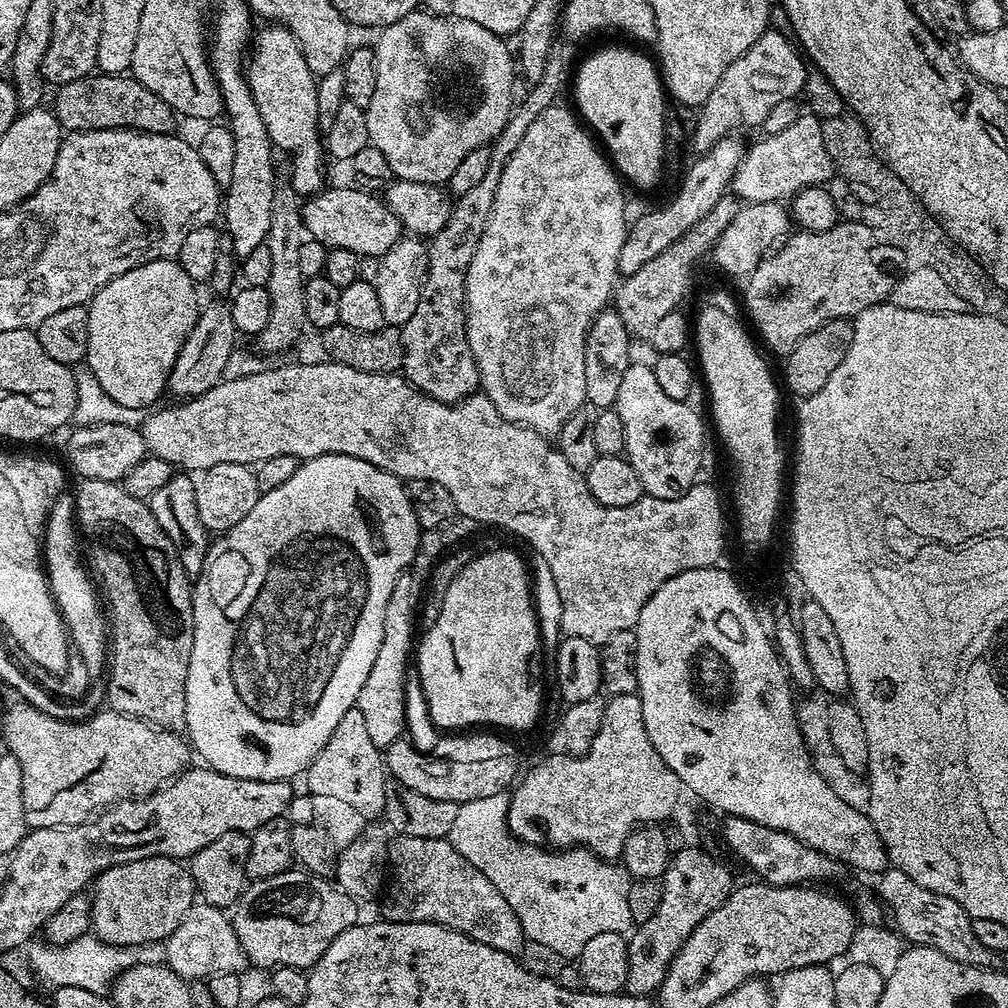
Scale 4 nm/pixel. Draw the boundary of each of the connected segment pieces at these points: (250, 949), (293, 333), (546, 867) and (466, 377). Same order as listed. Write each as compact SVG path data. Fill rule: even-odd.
M289 870L274 874L272 878L251 881L231 909L230 919L238 934L238 942L242 942L242 950L248 955L249 965L257 964L260 968L268 968L267 970L311 969L318 962L318 958L326 954L326 946L330 946L330 942L334 942L334 938L342 934L342 930L353 928L358 923L357 901L323 876L313 876L307 870L296 871Z
M286 170L279 171L273 183L273 205L266 241L271 259L270 282L267 286L270 294L270 322L266 322L266 330L262 330L254 340L254 344L257 344L255 347L264 354L284 352L287 348L294 347L308 324L306 298L302 295L306 271L304 272L304 264L300 261L300 255L304 252L306 233L304 221L301 218L301 207L302 198L294 190L291 173Z
M499 792L460 805L446 839L470 866L478 866L494 882L498 894L506 898L510 910L518 917L525 937L560 956L576 958L582 946L597 934L627 933L633 927L630 918L633 877L628 871L619 863L595 856L588 848L549 850L518 839L508 829L508 802L509 797Z
M490 158L485 177L475 188L455 199L446 226L427 241L428 273L422 286L422 298L418 298L418 306L410 322L400 328L404 379L438 402L457 404L467 396L477 395L480 388L478 366L466 338L466 270L470 266L470 258L474 258L474 250L478 250L500 177L496 168L492 168Z

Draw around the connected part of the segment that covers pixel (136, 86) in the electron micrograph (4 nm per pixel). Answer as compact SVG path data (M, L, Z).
M89 74L61 85L57 92L52 111L61 129L68 132L133 128L139 132L170 134L175 129L176 115L172 108L128 74Z

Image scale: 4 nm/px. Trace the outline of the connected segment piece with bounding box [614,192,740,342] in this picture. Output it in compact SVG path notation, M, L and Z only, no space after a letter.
M725 193L718 200L714 210L700 218L694 226L686 230L680 238L656 258L651 258L646 266L634 272L632 276L625 276L619 281L614 292L614 309L620 315L622 325L630 337L647 341L657 323L666 314L677 311L684 300L684 294L692 282L692 267L703 256L707 257L716 247L717 238L730 226L730 222L737 217L740 209L739 201L731 193Z

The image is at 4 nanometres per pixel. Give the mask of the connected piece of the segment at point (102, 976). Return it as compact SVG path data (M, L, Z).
M95 934L80 936L70 940L68 945L60 947L43 946L36 952L36 972L52 984L53 989L62 986L82 986L82 990L107 993L117 979L124 975L135 964L159 964L165 959L163 943L138 944L135 948L119 948L99 940Z

